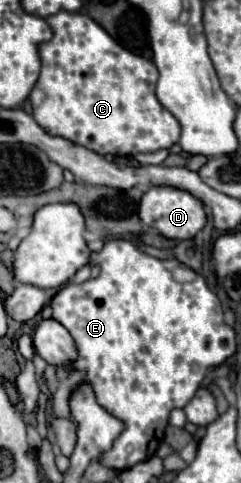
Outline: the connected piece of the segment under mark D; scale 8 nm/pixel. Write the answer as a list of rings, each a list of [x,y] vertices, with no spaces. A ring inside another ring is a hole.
[[[154,185],[142,195],[140,219],[144,221],[144,225],[158,229],[164,237],[184,241],[184,239],[192,239],[198,231],[202,231],[202,227],[206,225],[206,209],[204,203],[188,191],[166,185]]]

